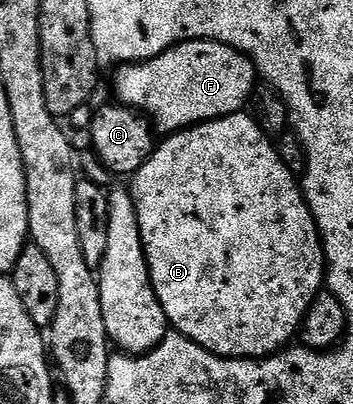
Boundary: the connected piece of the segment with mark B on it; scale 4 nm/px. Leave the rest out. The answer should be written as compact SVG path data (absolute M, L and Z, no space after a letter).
M246 112L213 118L210 122L201 122L198 126L179 130L163 138L166 139L163 142L161 139L155 145L150 159L133 175L131 182L134 183L129 183L128 189L136 204L152 288L164 308L167 323L177 333L191 338L208 352L222 358L266 358L269 354L277 354L291 345L297 335L298 325L304 320L312 300L323 289L326 281L326 254L322 250L322 237L318 235L318 226L314 222L310 205L306 203L299 179L280 160L278 147L271 135L265 134L258 125L258 119Z

